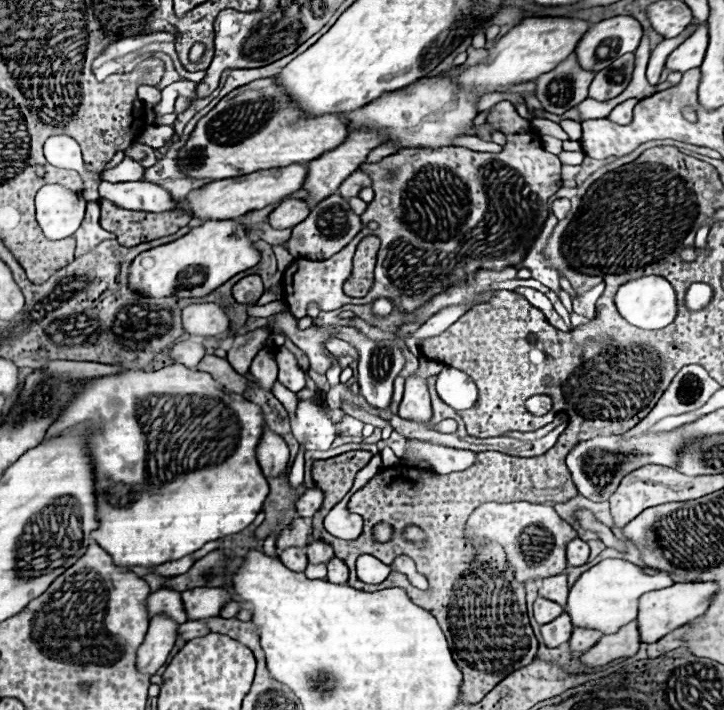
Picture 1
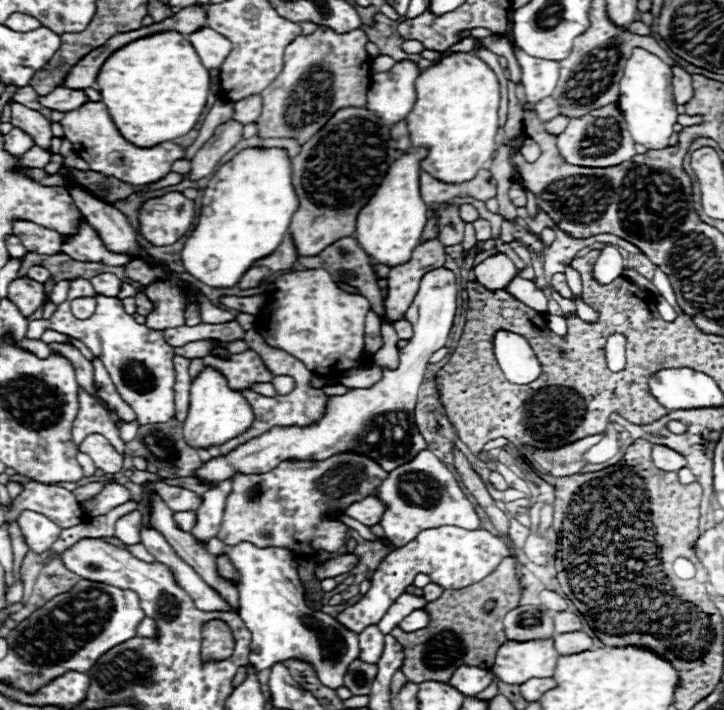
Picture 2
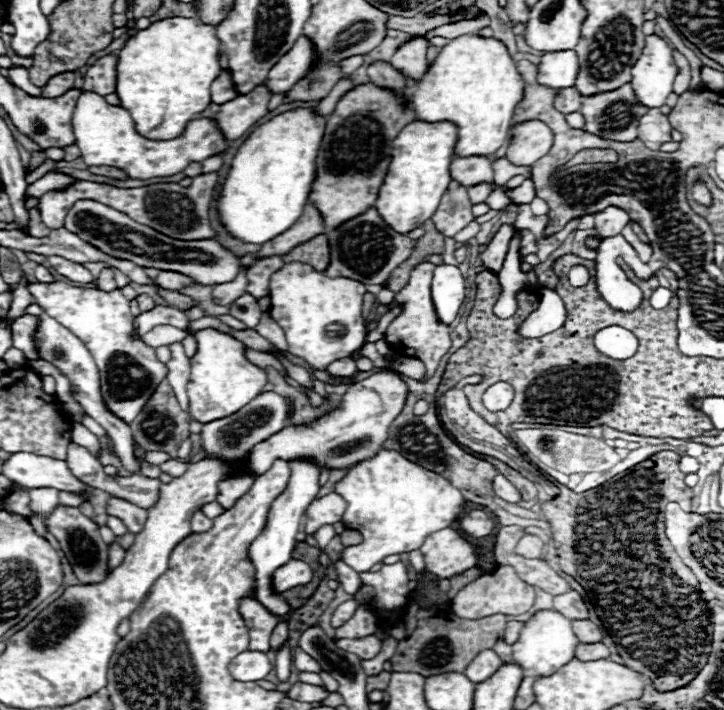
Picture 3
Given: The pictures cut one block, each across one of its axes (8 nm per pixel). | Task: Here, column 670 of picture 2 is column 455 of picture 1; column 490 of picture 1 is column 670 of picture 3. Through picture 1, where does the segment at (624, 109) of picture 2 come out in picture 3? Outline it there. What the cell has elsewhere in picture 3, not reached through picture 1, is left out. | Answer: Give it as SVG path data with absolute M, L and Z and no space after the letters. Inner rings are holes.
M650 34L646 36L642 56L632 66L630 84L636 92L636 98L648 108L660 108L672 92L672 84L678 74L672 52L674 50L664 38Z

